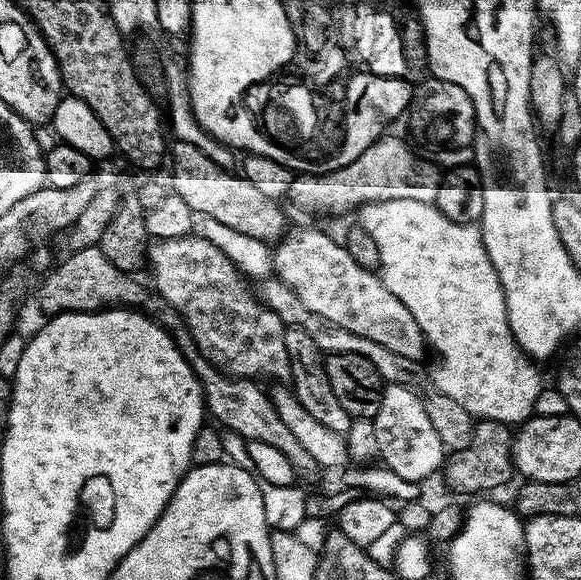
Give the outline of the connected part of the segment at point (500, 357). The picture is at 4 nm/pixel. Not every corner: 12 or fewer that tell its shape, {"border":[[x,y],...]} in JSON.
{"border":[[359,207],[377,274],[472,416],[522,424],[545,382],[475,224]]}

